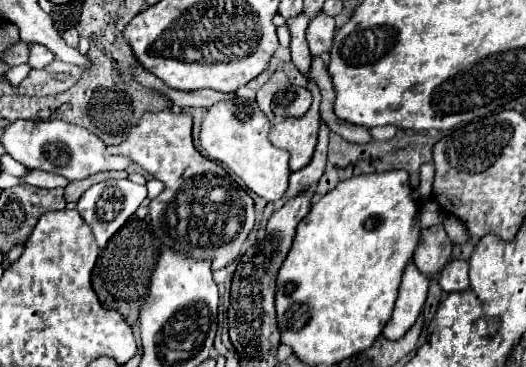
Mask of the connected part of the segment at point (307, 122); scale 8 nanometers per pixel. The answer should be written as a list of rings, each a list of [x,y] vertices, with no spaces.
[[[318,96],[312,104],[312,108],[302,118],[290,118],[282,120],[280,124],[274,124],[270,130],[270,142],[276,148],[290,152],[290,170],[304,168],[314,152],[316,138],[318,138],[318,126],[320,126],[320,114],[318,114]]]

